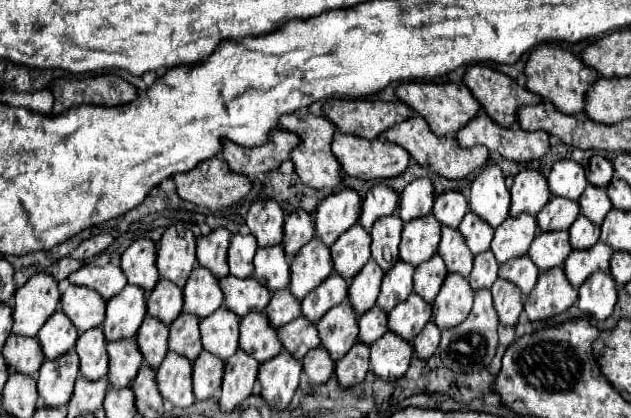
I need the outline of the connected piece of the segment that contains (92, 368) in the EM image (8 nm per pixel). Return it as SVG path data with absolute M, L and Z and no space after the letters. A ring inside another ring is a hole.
M89 329L83 331L77 339L75 351L79 355L79 371L85 379L89 381L97 381L101 377L107 375L107 351L105 351L105 335L103 331L97 329Z

